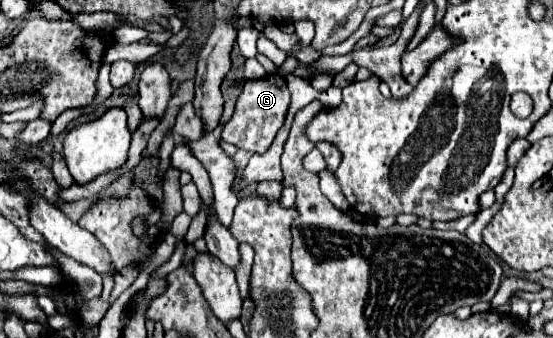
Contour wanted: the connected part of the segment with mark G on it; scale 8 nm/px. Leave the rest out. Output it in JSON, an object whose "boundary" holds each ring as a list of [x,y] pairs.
{"boundary":[[[267,75],[263,79],[233,83],[233,87],[239,91],[239,97],[235,101],[233,117],[225,125],[223,141],[233,143],[239,149],[247,149],[251,153],[263,153],[271,145],[279,127],[285,121],[285,115],[289,109],[287,81],[279,75]]]}

